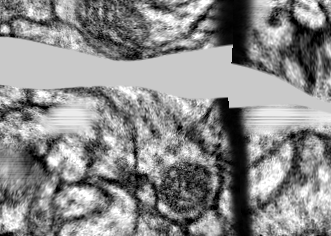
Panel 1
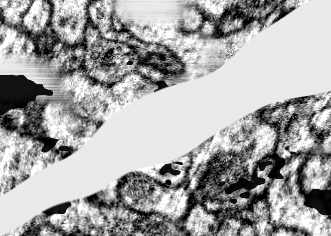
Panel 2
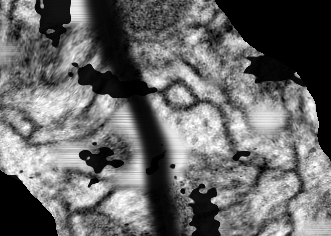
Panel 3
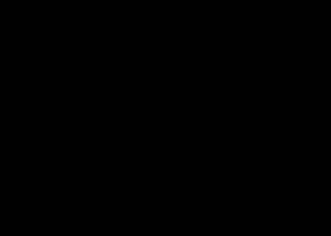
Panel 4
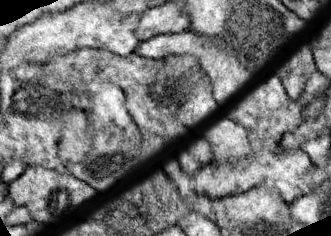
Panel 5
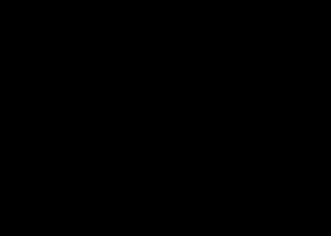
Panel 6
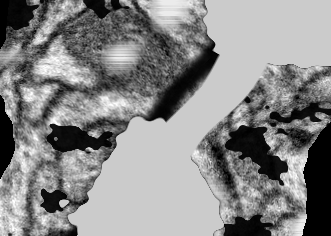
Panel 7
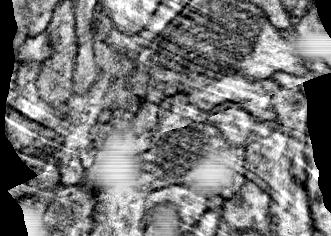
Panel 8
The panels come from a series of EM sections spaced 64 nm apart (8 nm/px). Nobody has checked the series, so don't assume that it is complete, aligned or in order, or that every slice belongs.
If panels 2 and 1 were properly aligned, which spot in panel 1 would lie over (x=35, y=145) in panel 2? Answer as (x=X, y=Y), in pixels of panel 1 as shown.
(x=296, y=191)

